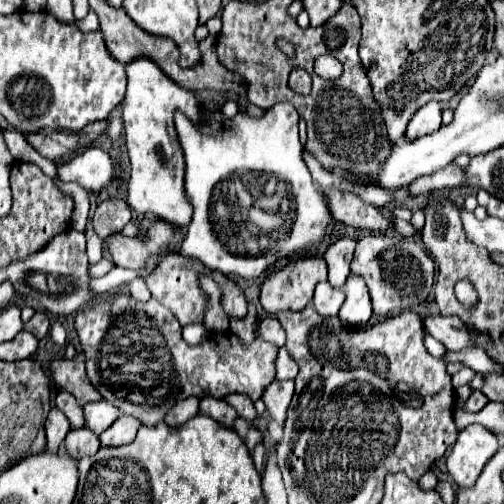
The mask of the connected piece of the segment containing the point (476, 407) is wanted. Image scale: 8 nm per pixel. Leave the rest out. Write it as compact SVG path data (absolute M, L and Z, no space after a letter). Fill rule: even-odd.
M475 390L475 392L471 392L471 396L469 396L469 400L463 404L463 408L465 408L467 412L479 412L487 402L489 402L487 396L485 396L481 390Z

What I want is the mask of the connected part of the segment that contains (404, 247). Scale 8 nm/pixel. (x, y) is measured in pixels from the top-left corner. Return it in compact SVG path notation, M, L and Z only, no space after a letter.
M369 234L357 242L351 272L365 278L373 302L373 314L379 318L393 310L425 302L436 279L435 263L419 242L387 234Z

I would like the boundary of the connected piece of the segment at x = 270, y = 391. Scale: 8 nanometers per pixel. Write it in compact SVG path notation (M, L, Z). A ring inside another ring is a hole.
M275 380L275 382L269 384L269 388L261 396L263 402L265 402L265 408L269 412L269 416L275 418L279 424L283 424L283 420L285 420L285 414L287 414L293 390L295 390L293 380L287 380L287 382Z

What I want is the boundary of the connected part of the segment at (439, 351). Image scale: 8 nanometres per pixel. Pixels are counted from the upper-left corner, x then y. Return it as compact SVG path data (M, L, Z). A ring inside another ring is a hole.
M429 334L425 336L425 348L427 348L427 352L431 354L431 356L435 356L435 358L443 358L443 354L445 354L445 348L443 348L443 344L439 344L435 338L431 338Z

